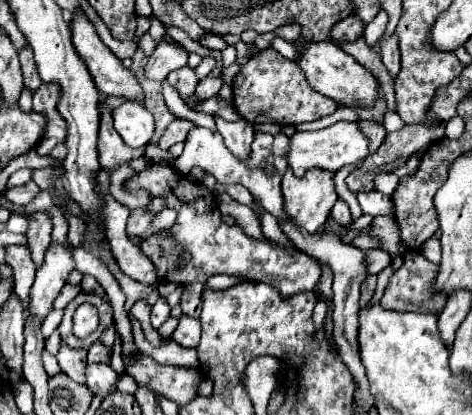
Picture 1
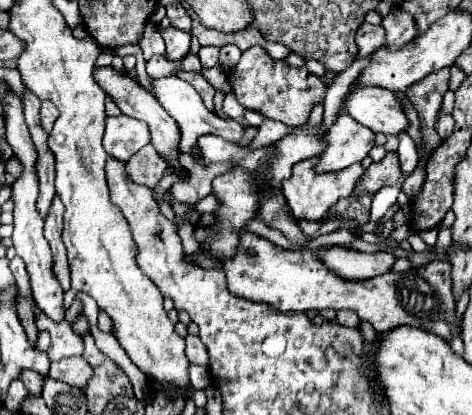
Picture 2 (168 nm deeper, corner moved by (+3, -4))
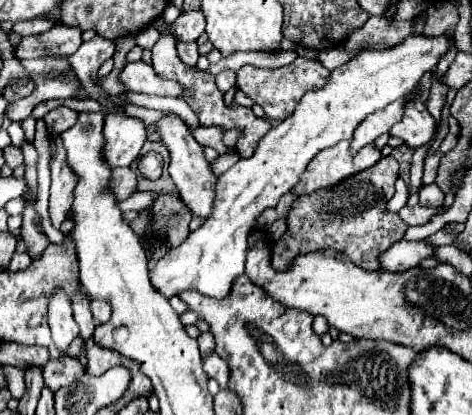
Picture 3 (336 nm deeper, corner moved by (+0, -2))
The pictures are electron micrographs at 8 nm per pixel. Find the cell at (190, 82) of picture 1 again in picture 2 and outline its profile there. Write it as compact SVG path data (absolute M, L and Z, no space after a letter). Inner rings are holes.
M187 53L187 55L179 61L179 69L183 69L183 71L201 71L199 55L197 55L197 53Z

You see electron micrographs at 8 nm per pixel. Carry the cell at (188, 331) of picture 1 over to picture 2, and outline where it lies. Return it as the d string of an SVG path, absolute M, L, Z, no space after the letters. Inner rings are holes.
M187 335L187 357L193 365L203 365L203 367L209 367L209 353L205 349L205 345L201 343L199 337L193 337L193 335Z

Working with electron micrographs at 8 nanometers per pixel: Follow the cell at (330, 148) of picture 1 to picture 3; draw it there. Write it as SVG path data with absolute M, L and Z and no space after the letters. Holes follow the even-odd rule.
M406 97L398 99L396 103L390 103L388 107L384 107L384 111L376 111L376 113L368 115L356 127L356 135L354 135L352 143L350 143L350 151L358 153L364 145L372 143L376 137L380 137L382 133L390 131L390 127L402 119L402 105L404 105L404 101L406 101Z

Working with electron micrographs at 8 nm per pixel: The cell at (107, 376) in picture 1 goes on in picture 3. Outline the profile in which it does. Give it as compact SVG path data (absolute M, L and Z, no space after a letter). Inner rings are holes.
M62 357L58 361L48 361L44 367L44 383L52 389L58 391L60 387L72 385L76 379L80 379L86 373L86 367L74 359L74 357Z

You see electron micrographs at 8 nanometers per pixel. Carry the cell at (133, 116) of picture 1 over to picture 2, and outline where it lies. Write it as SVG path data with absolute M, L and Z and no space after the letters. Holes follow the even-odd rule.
M127 115L107 117L103 147L113 159L127 163L147 143L149 131L143 121L137 121Z

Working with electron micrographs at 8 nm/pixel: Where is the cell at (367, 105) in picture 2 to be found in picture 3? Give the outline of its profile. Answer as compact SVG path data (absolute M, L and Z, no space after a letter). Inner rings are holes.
M408 99L408 107L404 107L404 119L400 119L400 123L392 127L390 135L400 137L406 145L416 149L418 145L424 145L430 141L434 127L436 123L428 113L426 105L420 99L418 101Z

